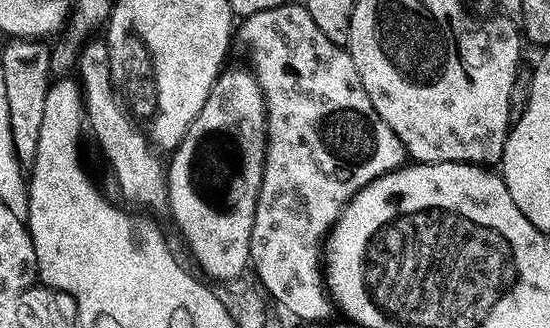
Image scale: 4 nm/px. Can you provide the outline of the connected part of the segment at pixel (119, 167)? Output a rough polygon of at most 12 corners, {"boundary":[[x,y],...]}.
{"boundary":[[110,46],[81,50],[84,113],[127,201],[165,210],[167,166],[134,126]]}

